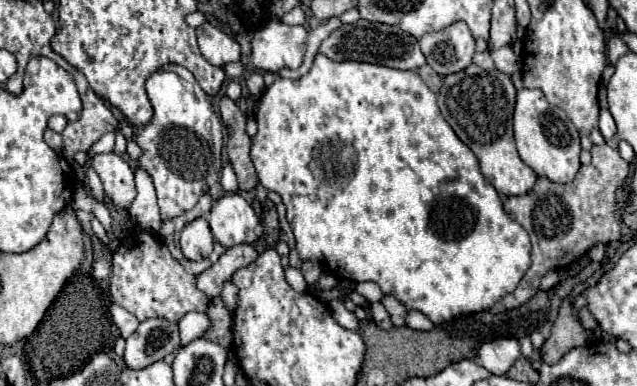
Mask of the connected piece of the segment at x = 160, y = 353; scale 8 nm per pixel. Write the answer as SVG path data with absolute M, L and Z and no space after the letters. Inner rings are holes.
M146 319L138 325L136 333L126 339L124 361L126 367L144 369L154 361L164 359L168 353L180 349L178 321Z

